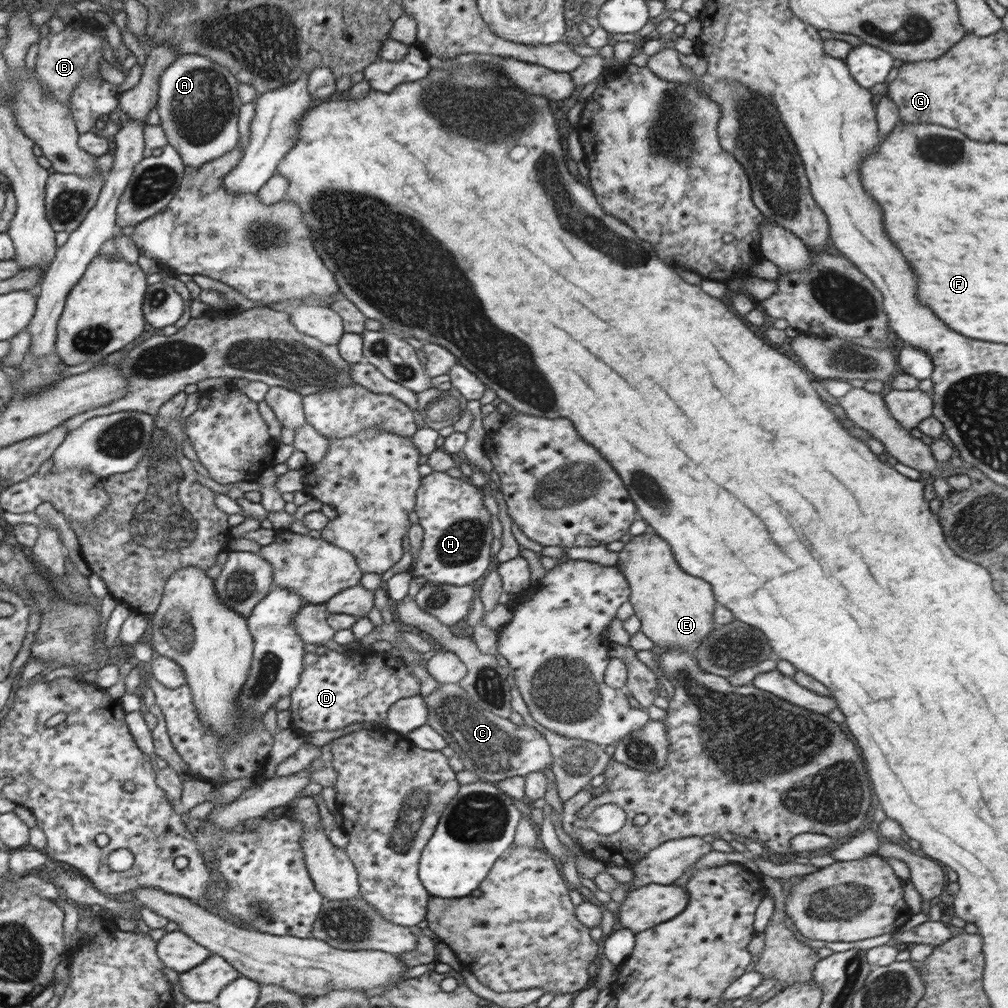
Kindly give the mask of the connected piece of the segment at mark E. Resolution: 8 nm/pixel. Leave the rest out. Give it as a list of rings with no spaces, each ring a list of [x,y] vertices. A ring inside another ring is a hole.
[[[656,533],[632,536],[618,552],[618,558],[615,566],[628,581],[629,602],[641,621],[641,632],[656,646],[694,651],[715,625],[717,602],[710,584],[682,570],[670,546]]]

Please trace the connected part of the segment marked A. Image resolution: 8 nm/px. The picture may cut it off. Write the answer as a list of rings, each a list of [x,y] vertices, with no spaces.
[[[177,55],[176,60],[159,78],[159,99],[157,102],[160,126],[166,135],[168,144],[180,154],[184,166],[200,170],[206,162],[212,162],[222,154],[228,154],[239,145],[238,114],[243,105],[237,88],[239,80],[225,66],[202,55]]]

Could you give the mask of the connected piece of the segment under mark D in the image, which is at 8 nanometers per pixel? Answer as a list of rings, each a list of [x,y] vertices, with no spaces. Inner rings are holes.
[[[359,646],[356,650],[345,648],[342,654],[340,654],[340,652],[335,652],[334,650],[329,650],[326,654],[320,656],[318,662],[315,664],[306,665],[305,669],[302,671],[302,675],[300,675],[300,683],[298,684],[298,687],[296,687],[290,695],[290,729],[298,735],[307,735],[312,732],[318,732],[318,730],[328,730],[328,732],[330,732],[330,730],[338,730],[339,728],[344,728],[354,722],[378,722],[379,720],[387,718],[388,709],[394,704],[394,702],[398,699],[420,695],[420,688],[420,682],[410,674],[410,670],[407,669],[407,665],[401,658],[394,658],[389,653],[382,655],[374,654],[374,652],[371,652],[370,646]]]

